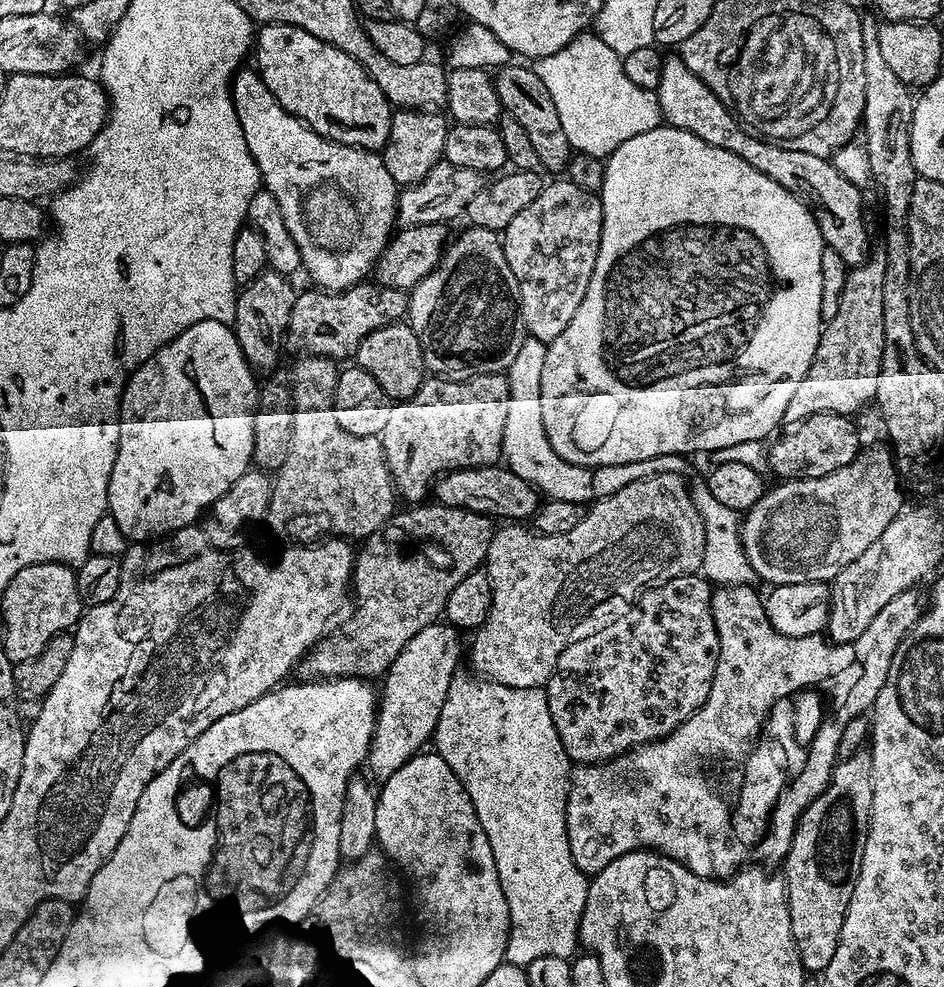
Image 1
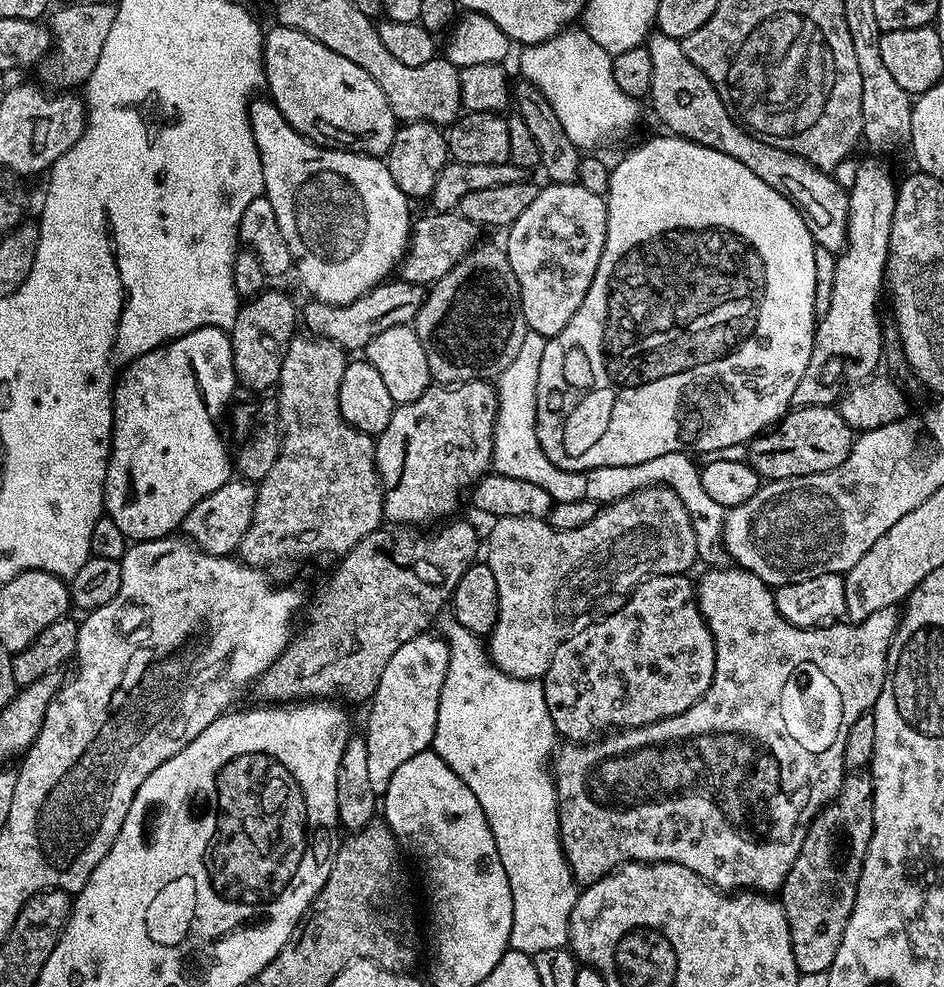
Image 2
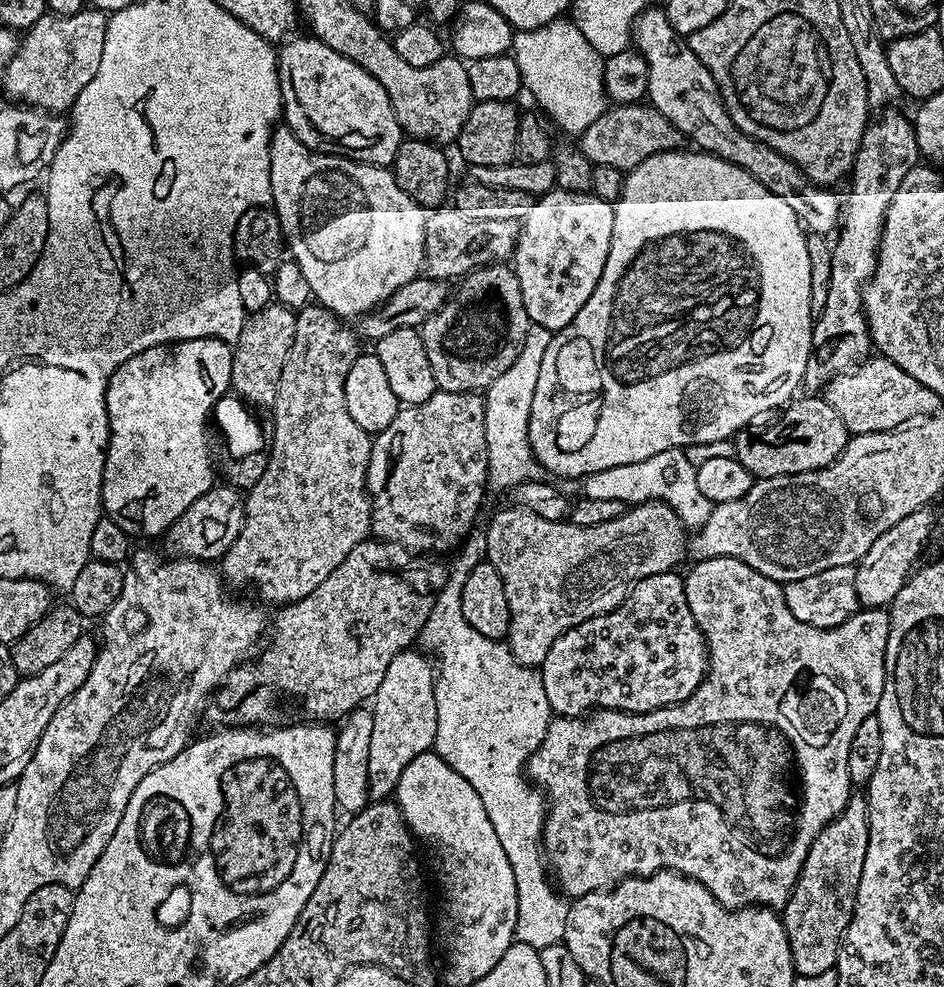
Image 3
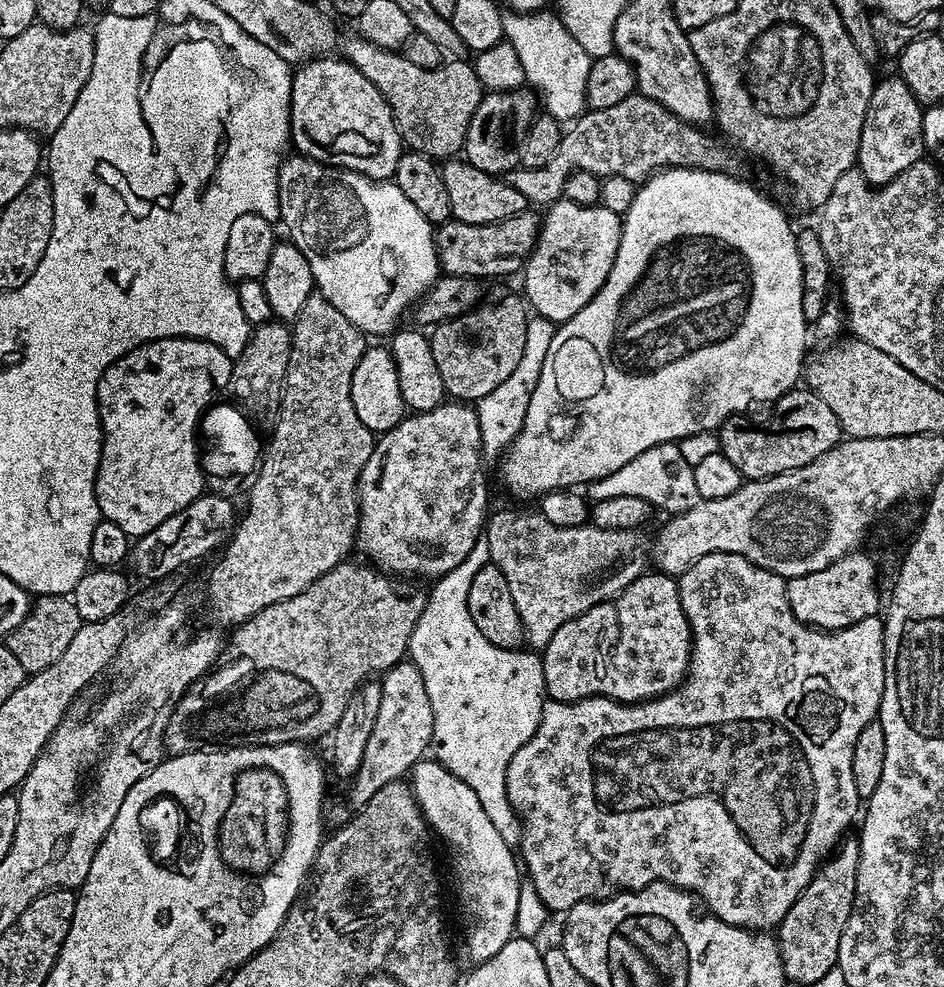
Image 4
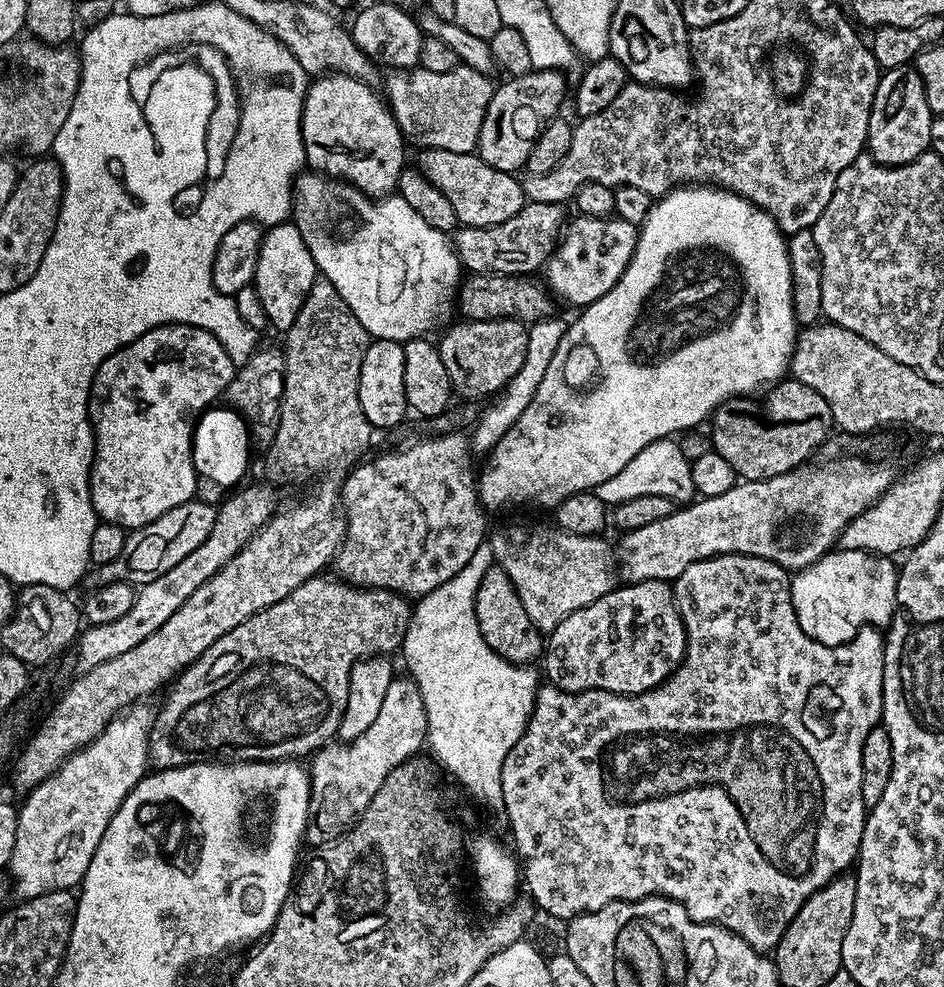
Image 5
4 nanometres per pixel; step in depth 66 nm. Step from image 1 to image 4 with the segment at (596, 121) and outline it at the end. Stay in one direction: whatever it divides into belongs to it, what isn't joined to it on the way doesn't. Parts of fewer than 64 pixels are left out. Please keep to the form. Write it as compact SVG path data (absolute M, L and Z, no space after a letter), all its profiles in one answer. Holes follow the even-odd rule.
M541 10L527 14L509 11L506 16L506 43L518 50L525 81L533 84L531 87L538 96L540 91L539 99L547 115L561 122L571 122L584 115L588 108L587 78L594 58L582 50L582 45L574 39L570 30L566 30L555 11Z

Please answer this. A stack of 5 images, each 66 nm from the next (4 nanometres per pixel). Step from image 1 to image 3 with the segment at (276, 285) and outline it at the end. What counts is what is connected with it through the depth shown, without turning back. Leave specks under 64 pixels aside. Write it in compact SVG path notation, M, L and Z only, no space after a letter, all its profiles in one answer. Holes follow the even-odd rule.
M272 303L266 310L251 313L245 319L242 330L236 333L232 348L231 391L253 409L268 408L275 405L278 398L278 386L282 378L282 366L290 346L294 346L296 312L284 304Z

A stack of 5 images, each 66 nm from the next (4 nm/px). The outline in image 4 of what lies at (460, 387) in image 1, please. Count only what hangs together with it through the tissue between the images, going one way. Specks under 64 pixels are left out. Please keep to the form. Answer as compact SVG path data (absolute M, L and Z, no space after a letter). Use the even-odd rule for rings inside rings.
M445 402L429 412L405 415L398 426L394 426L377 439L374 450L370 454L370 462L366 462L360 480L356 483L356 495L360 497L360 525L356 531L355 547L361 548L369 556L365 557L381 572L391 574L396 578L425 576L428 582L435 581L450 570L454 570L454 566L458 566L458 562L462 562L462 558L466 558L466 554L470 554L474 542L478 542L478 538L485 531L486 513L489 511L488 484L484 481L483 466L485 467L485 465L482 463L480 450L479 416L471 403Z

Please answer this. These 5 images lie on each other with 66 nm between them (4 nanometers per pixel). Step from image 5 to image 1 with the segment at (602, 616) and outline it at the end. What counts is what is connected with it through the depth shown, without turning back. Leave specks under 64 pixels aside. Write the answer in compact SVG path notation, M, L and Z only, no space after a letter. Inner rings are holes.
M700 574L657 583L641 592L622 618L598 630L598 634L590 634L590 638L582 638L562 650L546 691L550 718L554 718L558 738L573 765L603 764L641 744L661 740L708 701L720 653L712 613L713 591L713 585Z

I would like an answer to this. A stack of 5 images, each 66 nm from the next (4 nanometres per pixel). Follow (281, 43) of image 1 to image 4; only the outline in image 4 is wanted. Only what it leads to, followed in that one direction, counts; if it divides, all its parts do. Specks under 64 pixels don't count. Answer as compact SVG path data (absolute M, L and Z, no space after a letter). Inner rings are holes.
M325 54L301 63L292 73L292 101L290 122L292 123L291 143L297 153L317 160L320 164L333 164L336 168L354 170L372 180L391 181L396 174L402 141L392 117L386 98L348 60Z

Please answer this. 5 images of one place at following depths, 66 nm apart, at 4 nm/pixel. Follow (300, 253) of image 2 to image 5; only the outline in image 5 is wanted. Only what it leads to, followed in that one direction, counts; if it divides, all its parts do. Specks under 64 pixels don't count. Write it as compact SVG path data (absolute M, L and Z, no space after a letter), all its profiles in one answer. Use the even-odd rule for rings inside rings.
M308 170L294 181L291 219L298 226L302 238L306 238L317 273L338 290L342 302L350 306L354 318L362 322L369 337L401 342L423 337L435 326L444 303L448 299L449 303L457 295L462 265L453 241L427 224L418 210L409 206L399 194L373 198L346 180Z

